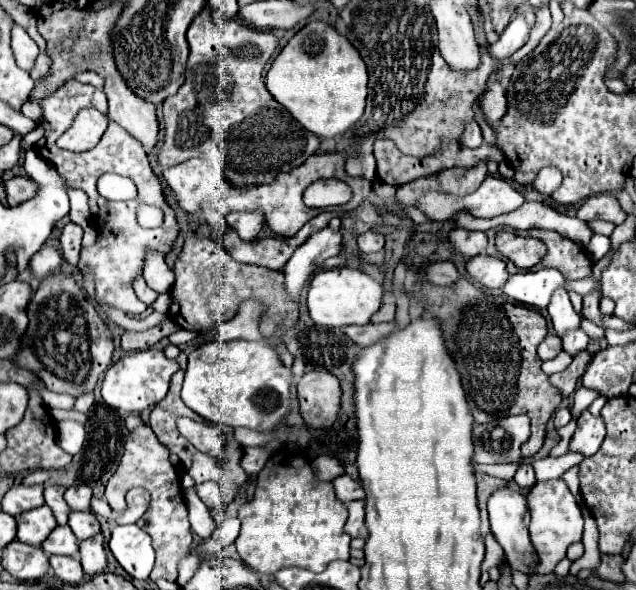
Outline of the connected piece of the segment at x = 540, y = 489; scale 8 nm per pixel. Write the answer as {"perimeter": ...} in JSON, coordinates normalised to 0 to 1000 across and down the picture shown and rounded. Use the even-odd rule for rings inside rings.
{"perimeter":[[[882,810],[863,814],[863,817],[844,817],[835,827],[835,834],[829,837],[829,854],[832,854],[832,868],[835,868],[835,888],[832,888],[835,922],[838,922],[838,929],[844,936],[844,949],[847,949],[841,959],[841,969],[863,973],[863,969],[869,969],[876,953],[882,953],[888,946],[895,922],[914,915],[914,905],[917,905],[914,861],[907,858],[904,841],[895,834],[892,820]]]}

